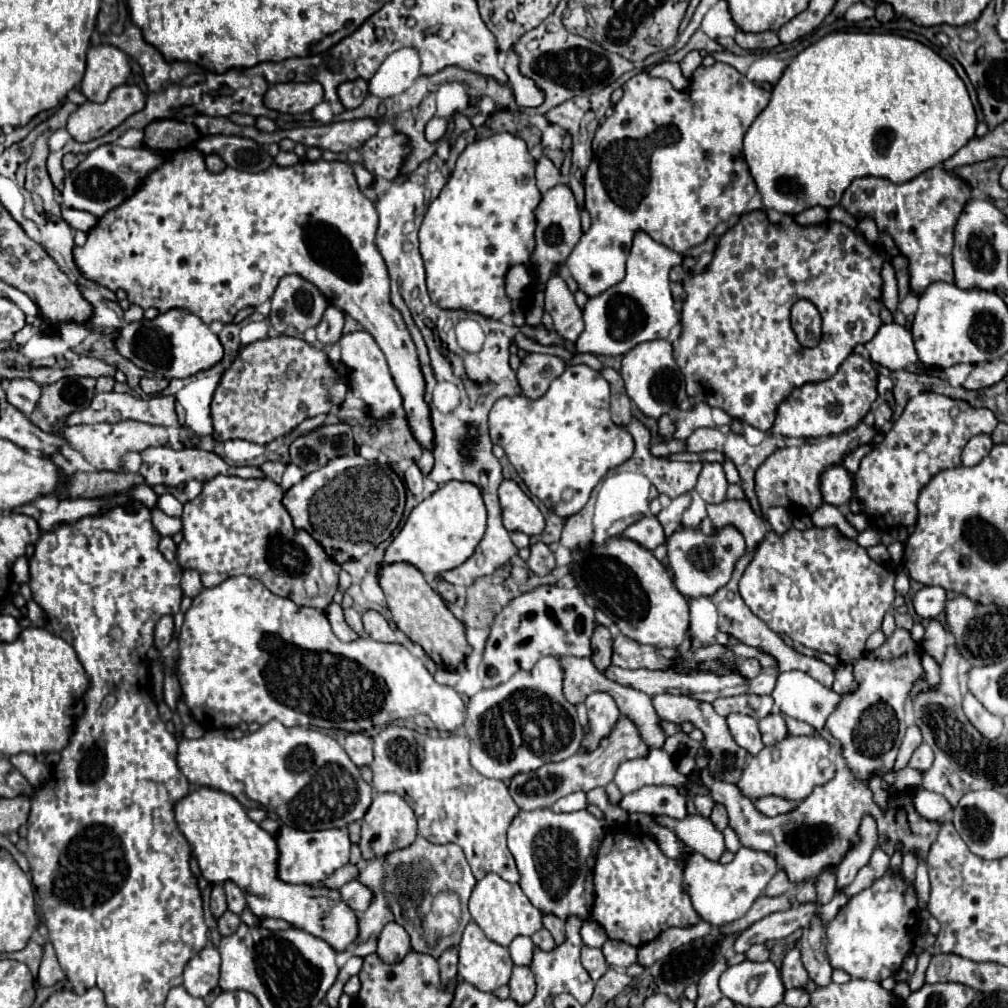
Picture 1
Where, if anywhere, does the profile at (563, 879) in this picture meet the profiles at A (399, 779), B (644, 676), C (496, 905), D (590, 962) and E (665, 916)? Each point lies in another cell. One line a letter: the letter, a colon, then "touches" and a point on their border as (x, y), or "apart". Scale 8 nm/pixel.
A: touches (509, 849)
B: apart
C: touches (529, 899)
D: touches (592, 947)
E: touches (598, 923)

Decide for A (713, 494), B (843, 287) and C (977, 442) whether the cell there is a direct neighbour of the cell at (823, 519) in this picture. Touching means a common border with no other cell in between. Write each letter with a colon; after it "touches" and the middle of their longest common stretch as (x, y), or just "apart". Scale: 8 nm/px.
A: apart
B: apart
C: apart

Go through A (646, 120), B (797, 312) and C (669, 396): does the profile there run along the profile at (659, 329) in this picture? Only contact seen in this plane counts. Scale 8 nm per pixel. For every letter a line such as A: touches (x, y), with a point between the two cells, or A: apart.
A: touches (628, 256)
B: apart
C: touches (645, 341)

